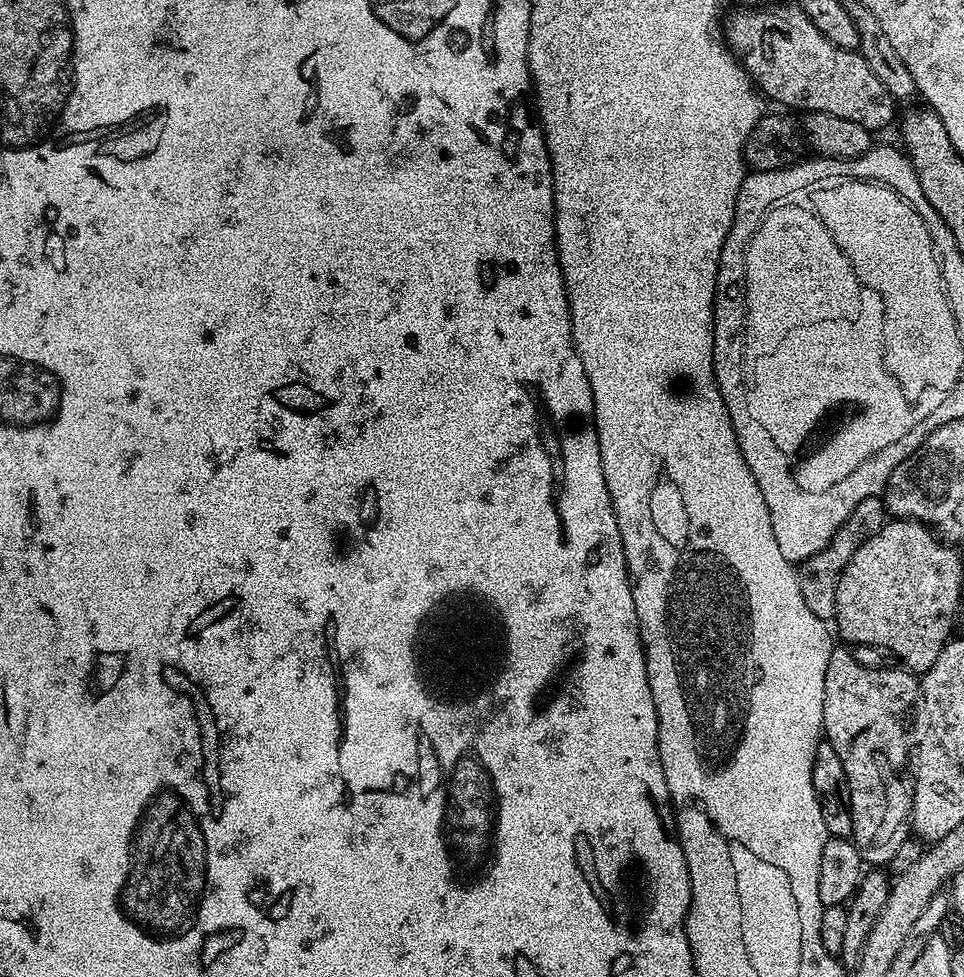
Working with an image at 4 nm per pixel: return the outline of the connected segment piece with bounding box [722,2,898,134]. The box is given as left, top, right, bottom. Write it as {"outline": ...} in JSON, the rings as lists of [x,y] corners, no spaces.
{"outline":[[[799,3],[776,4],[773,8],[740,8],[729,14],[728,21],[723,21],[722,35],[732,55],[742,61],[753,84],[769,101],[777,100],[788,108],[797,108],[800,114],[838,114],[838,118],[858,122],[858,126],[866,126],[873,134],[879,133],[879,128],[886,127],[892,119],[897,119],[897,101],[892,99],[882,82],[878,82],[878,77],[871,72],[870,66],[866,66],[859,51],[834,46],[834,42],[824,37],[814,22],[806,18]]]}

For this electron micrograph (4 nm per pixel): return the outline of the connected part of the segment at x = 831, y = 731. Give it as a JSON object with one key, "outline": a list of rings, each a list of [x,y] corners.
{"outline":[[[844,646],[833,647],[830,654],[830,666],[826,666],[826,686],[824,687],[824,731],[827,743],[834,746],[838,758],[842,758],[842,766],[846,769],[846,782],[850,786],[850,810],[852,811],[852,835],[850,837],[855,844],[858,854],[868,866],[891,865],[894,853],[898,846],[910,838],[910,821],[912,819],[912,774],[910,771],[910,740],[904,737],[904,715],[912,708],[912,703],[917,703],[920,696],[920,686],[917,677],[903,667],[896,668],[867,668],[862,661],[856,660],[855,651]]]}

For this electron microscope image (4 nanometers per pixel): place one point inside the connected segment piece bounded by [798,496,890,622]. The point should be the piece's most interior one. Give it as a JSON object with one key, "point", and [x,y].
{"point":[819,575]}

